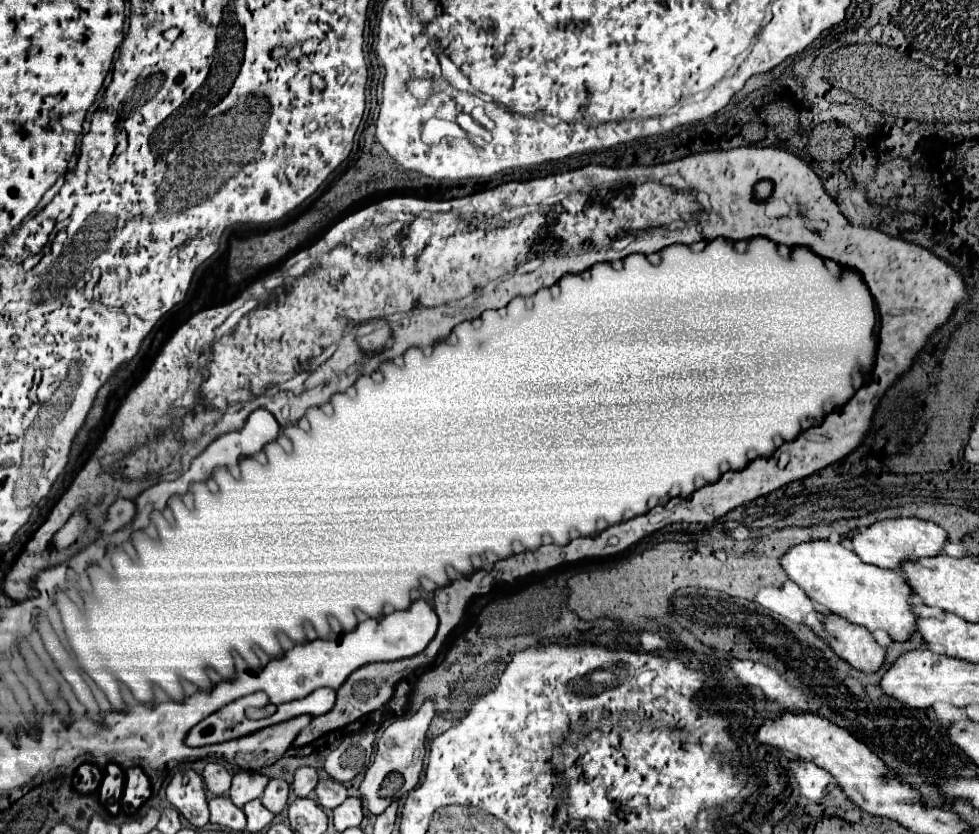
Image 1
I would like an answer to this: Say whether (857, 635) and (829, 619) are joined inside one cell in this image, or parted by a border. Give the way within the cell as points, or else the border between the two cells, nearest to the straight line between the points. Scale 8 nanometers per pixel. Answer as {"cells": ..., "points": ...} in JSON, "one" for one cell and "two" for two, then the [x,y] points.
{"cells":"one","points":[[854,637]]}

